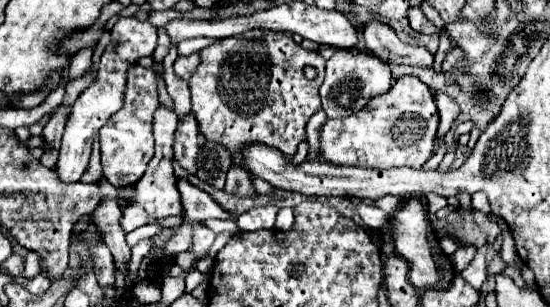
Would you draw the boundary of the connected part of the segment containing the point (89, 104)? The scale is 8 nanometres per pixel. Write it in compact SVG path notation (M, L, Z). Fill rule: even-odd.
M120 17L116 25L112 27L112 39L108 47L102 53L100 67L98 67L98 81L92 83L74 103L72 113L66 121L60 157L56 163L56 171L60 181L64 183L76 183L80 181L82 173L88 167L90 151L92 151L92 137L100 131L100 127L122 107L122 95L126 89L126 71L130 65L134 65L140 57L152 55L156 49L156 27L148 21L138 21L136 17Z

